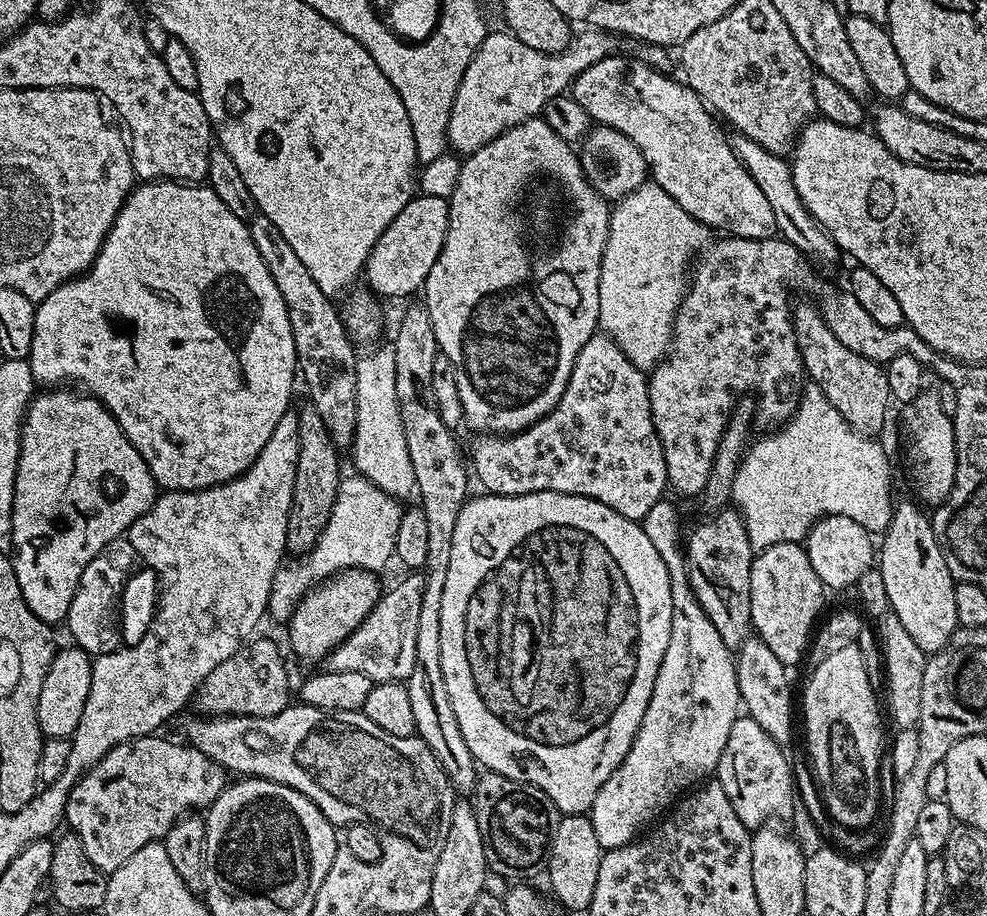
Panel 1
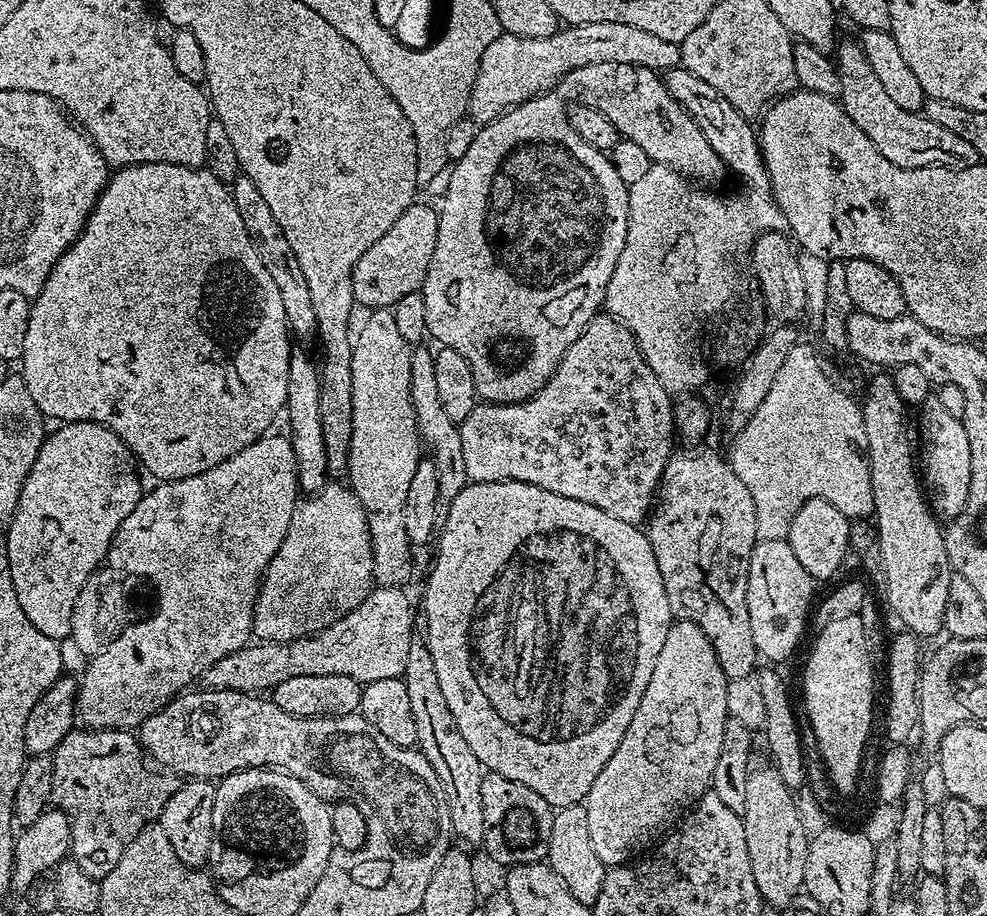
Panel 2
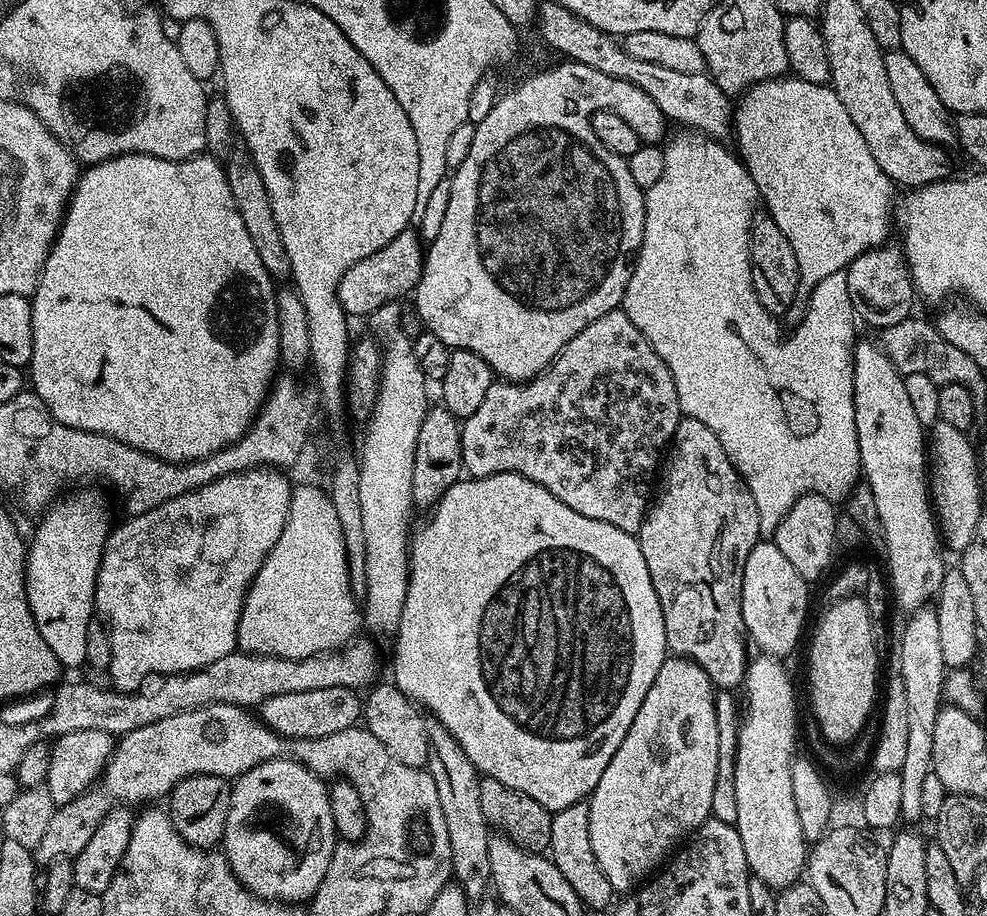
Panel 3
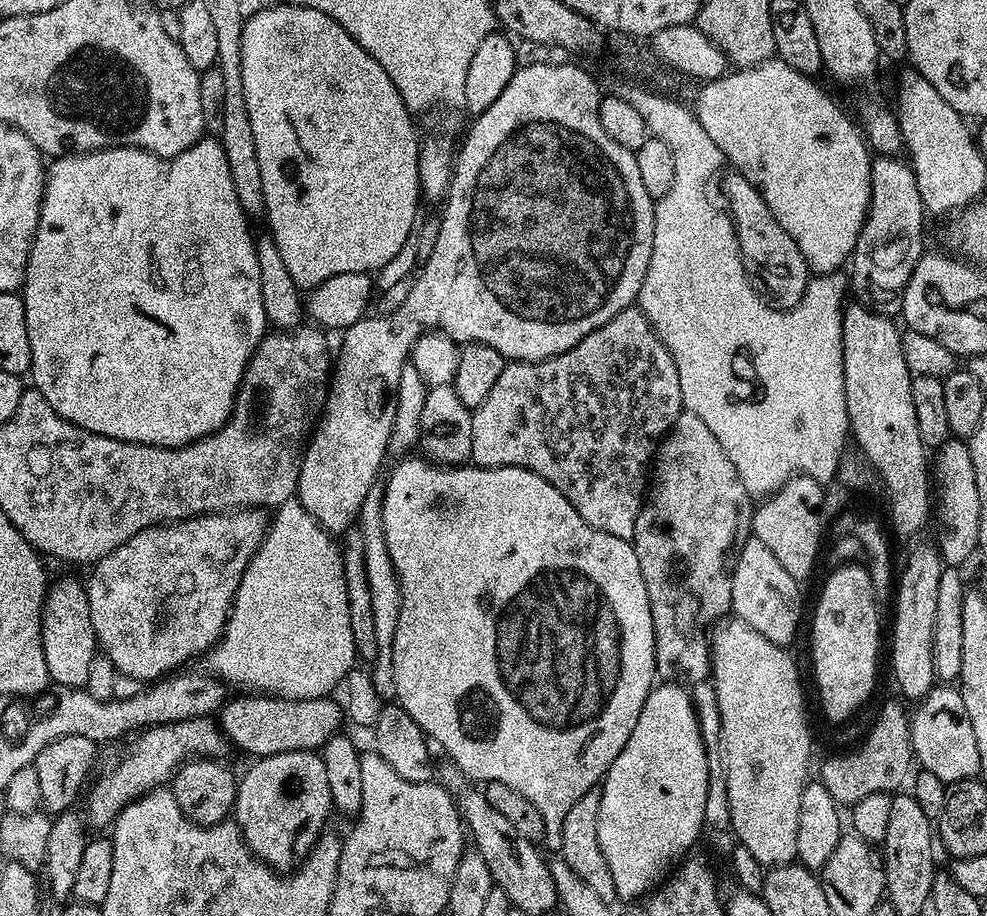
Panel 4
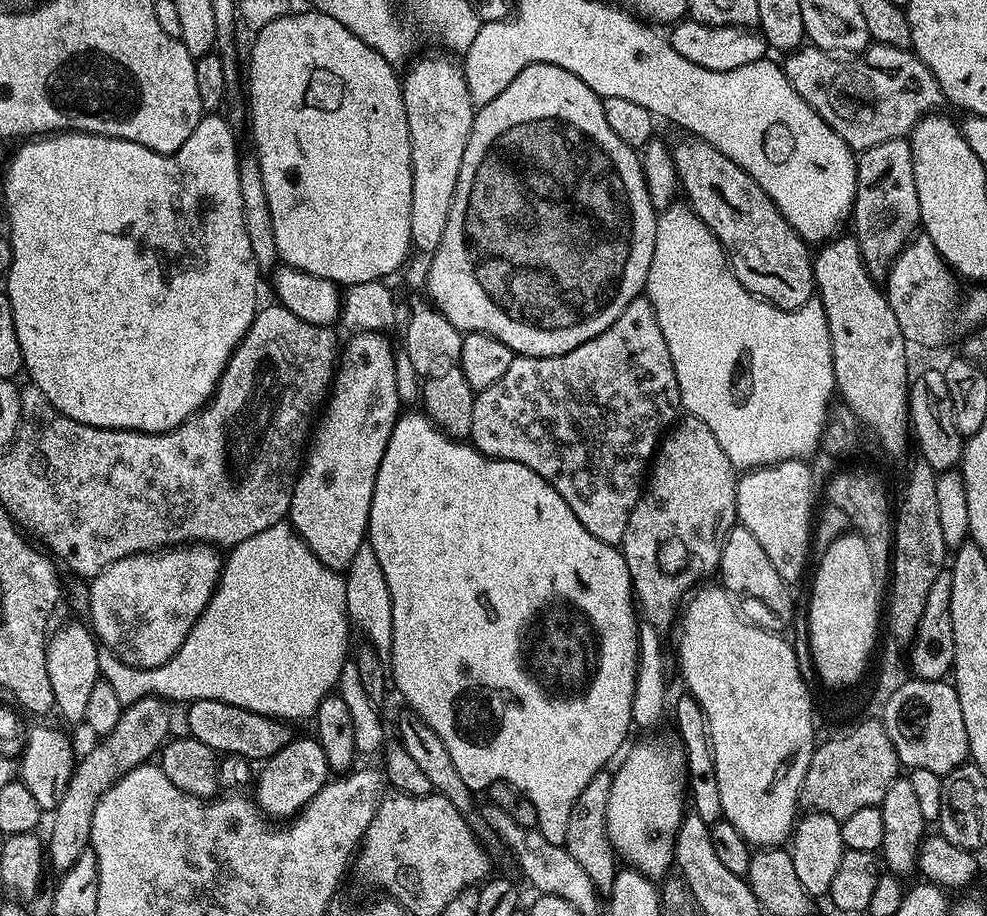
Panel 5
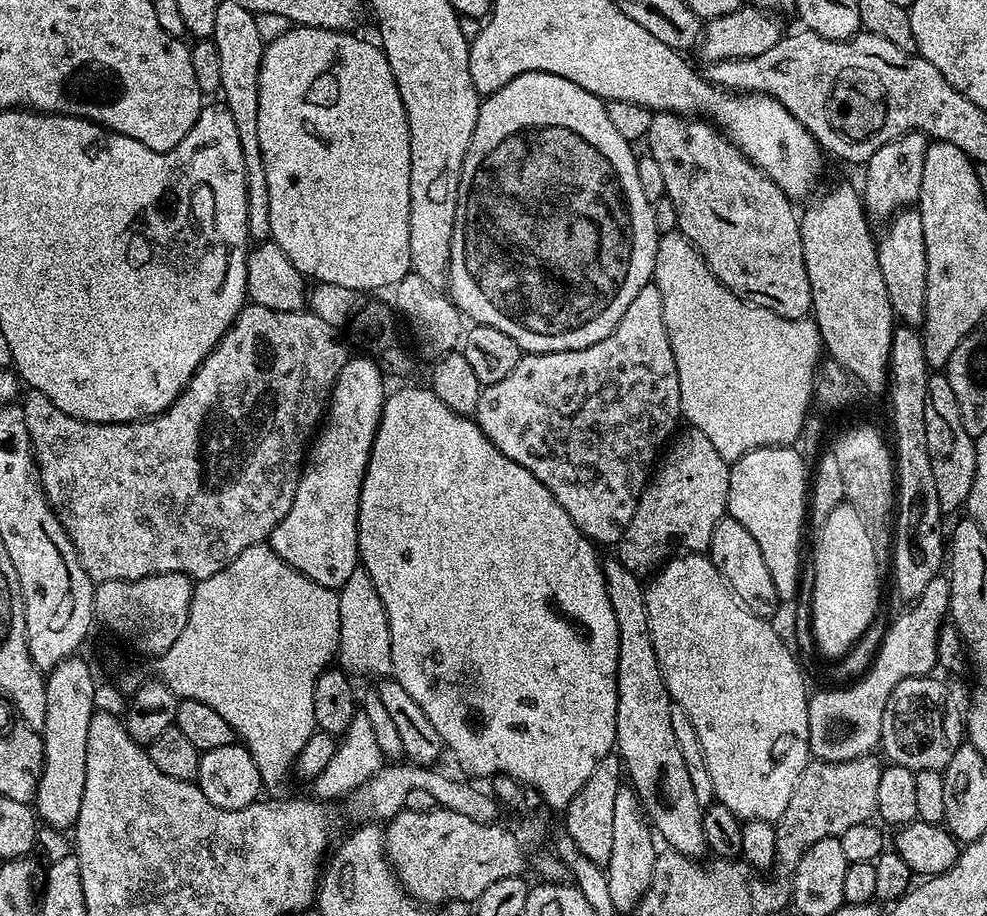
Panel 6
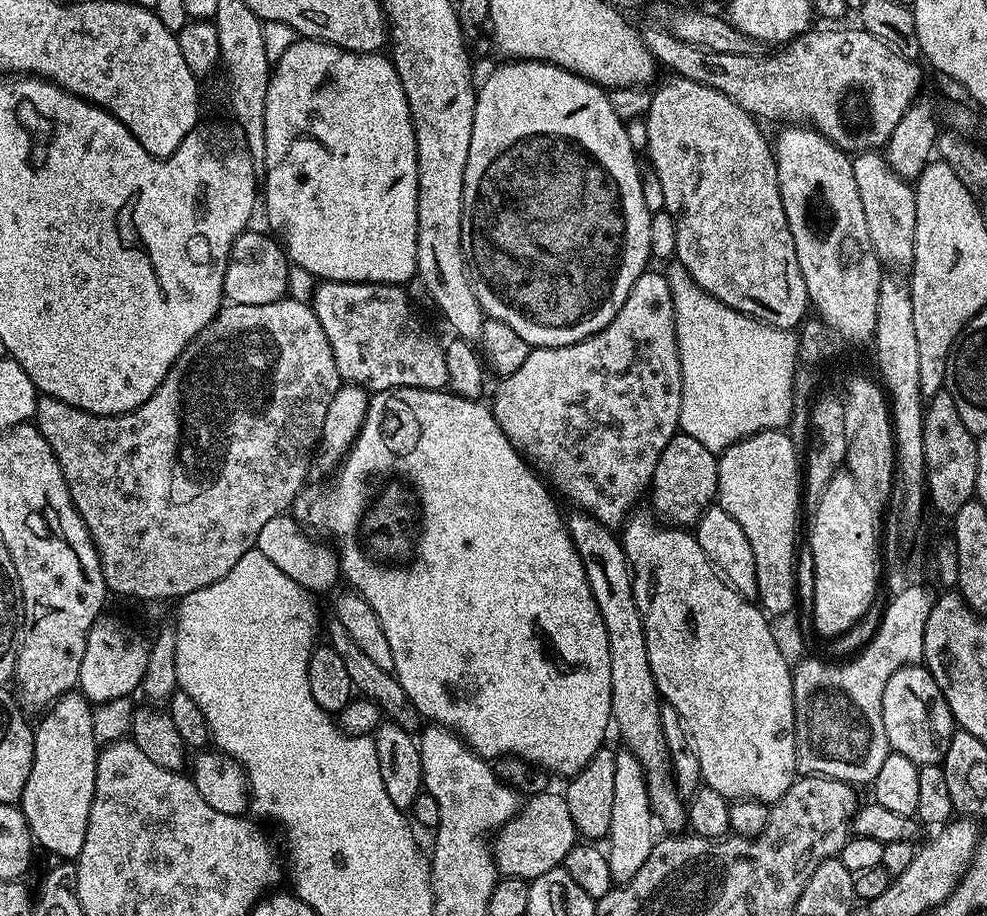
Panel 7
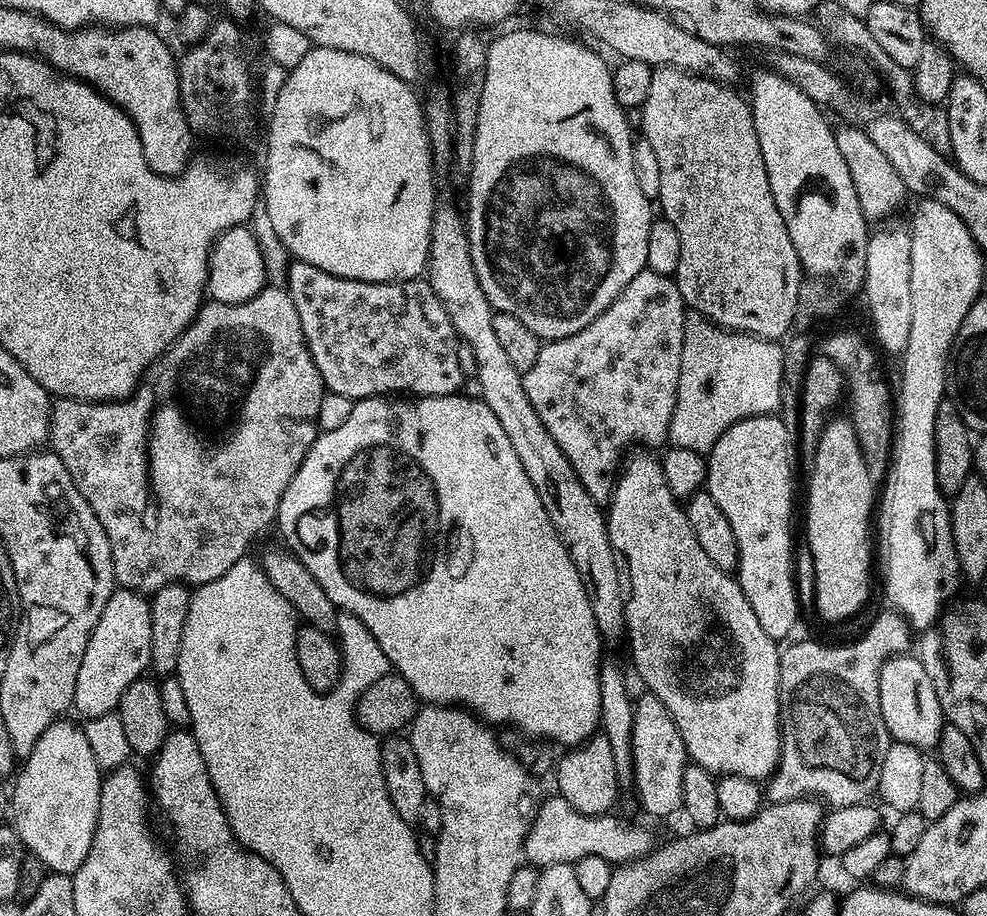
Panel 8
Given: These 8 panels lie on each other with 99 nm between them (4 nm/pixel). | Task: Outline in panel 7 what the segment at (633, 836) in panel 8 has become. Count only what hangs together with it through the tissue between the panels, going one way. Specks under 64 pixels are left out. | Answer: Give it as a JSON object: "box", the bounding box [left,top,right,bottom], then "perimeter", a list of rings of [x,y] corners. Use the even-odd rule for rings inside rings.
{"box":[492,790,578,882],"perimeter":[[[549,790],[531,797],[517,812],[510,822],[502,825],[494,837],[492,854],[496,857],[496,867],[504,876],[517,876],[529,882],[542,874],[561,867],[572,847],[578,843],[578,833],[574,826],[574,818],[570,818],[570,810],[566,806],[563,795],[559,791]]]}

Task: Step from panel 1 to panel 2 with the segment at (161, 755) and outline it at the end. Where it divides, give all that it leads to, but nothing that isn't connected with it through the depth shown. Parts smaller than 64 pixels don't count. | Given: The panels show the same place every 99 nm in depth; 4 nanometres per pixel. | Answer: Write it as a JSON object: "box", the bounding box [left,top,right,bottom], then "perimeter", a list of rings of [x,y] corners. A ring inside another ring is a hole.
{"box":[52,728,170,881],"perimeter":[[[122,728],[83,731],[68,732],[66,738],[62,738],[62,742],[56,747],[52,756],[52,794],[55,807],[72,821],[71,859],[75,860],[78,866],[82,866],[82,870],[86,870],[90,878],[102,881],[106,874],[110,874],[110,870],[114,870],[114,866],[118,866],[124,851],[138,838],[140,832],[149,827],[164,811],[170,787],[168,788],[167,782],[159,776],[159,771],[156,773],[148,769],[146,753],[139,739],[131,731]]]}

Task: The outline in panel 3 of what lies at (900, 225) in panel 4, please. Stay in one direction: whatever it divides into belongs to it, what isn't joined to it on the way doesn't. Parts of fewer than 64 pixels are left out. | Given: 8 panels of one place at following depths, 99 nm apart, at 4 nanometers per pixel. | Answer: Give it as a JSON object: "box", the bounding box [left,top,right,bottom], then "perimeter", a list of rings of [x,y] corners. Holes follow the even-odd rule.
{"box":[848,246,914,330],"perimeter":[[[881,246],[872,248],[869,252],[863,252],[854,262],[848,265],[848,281],[850,282],[850,302],[854,306],[857,317],[868,324],[873,324],[876,330],[886,326],[894,326],[894,322],[902,322],[907,316],[913,315],[912,300],[914,301],[914,289],[912,287],[912,275],[908,272],[908,263],[903,251],[899,247],[888,248]]]}

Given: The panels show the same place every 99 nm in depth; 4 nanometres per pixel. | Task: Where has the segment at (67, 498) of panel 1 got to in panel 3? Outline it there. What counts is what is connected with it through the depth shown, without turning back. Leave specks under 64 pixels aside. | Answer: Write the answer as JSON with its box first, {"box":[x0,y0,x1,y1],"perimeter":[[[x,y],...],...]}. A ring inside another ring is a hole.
{"box":[24,490,110,669],"perimeter":[[[88,490],[65,495],[39,517],[34,540],[26,548],[24,565],[30,614],[34,614],[38,634],[42,634],[46,646],[54,650],[54,658],[65,669],[86,661],[86,634],[96,612],[96,579],[110,535],[103,498],[96,492],[84,491]]]}

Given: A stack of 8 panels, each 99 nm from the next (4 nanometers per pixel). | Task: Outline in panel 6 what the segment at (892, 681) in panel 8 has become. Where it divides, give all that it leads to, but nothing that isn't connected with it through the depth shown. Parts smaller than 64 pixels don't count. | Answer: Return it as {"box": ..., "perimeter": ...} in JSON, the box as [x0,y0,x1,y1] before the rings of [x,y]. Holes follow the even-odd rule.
{"box":[882,675,966,773],"perimeter":[[[927,675],[898,682],[898,686],[894,686],[894,690],[888,695],[886,710],[882,714],[882,752],[889,756],[887,759],[891,763],[906,766],[915,773],[922,770],[940,772],[948,765],[950,758],[954,758],[954,750],[958,750],[966,740],[966,720],[962,715],[962,708],[952,701],[952,696],[942,681],[932,679],[931,675]]]}

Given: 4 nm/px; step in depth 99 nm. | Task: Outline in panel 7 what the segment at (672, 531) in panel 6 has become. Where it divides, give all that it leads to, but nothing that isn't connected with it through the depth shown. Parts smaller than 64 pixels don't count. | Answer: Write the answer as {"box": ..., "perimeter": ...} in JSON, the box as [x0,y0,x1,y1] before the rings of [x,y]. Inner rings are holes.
{"box":[650,434,717,526],"perimeter":[[[683,434],[673,436],[666,450],[662,450],[662,458],[658,458],[658,466],[654,466],[650,485],[653,508],[651,511],[668,526],[695,525],[704,511],[716,500],[717,459],[717,453],[706,450],[702,442]]]}

